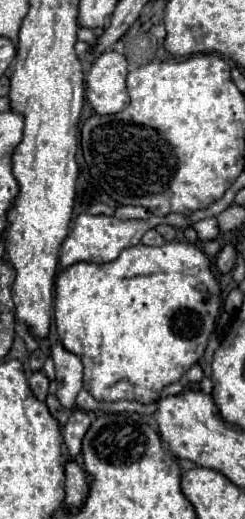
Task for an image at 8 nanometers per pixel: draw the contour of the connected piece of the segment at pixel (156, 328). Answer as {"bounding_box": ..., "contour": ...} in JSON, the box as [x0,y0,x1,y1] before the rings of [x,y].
{"bounding_box":[55,242,221,404],"contour":[[[167,242],[159,248],[155,246],[131,246],[121,252],[121,256],[113,262],[107,264],[89,264],[89,262],[77,262],[69,268],[65,268],[55,282],[55,322],[57,322],[57,334],[61,344],[75,356],[81,358],[85,366],[83,374],[83,388],[98,401],[115,402],[119,400],[129,400],[141,402],[141,404],[151,404],[159,400],[161,388],[177,382],[183,372],[187,372],[205,352],[207,340],[211,330],[215,328],[215,318],[219,316],[221,310],[221,296],[219,296],[219,280],[211,268],[209,258],[203,251],[189,242]]]}

